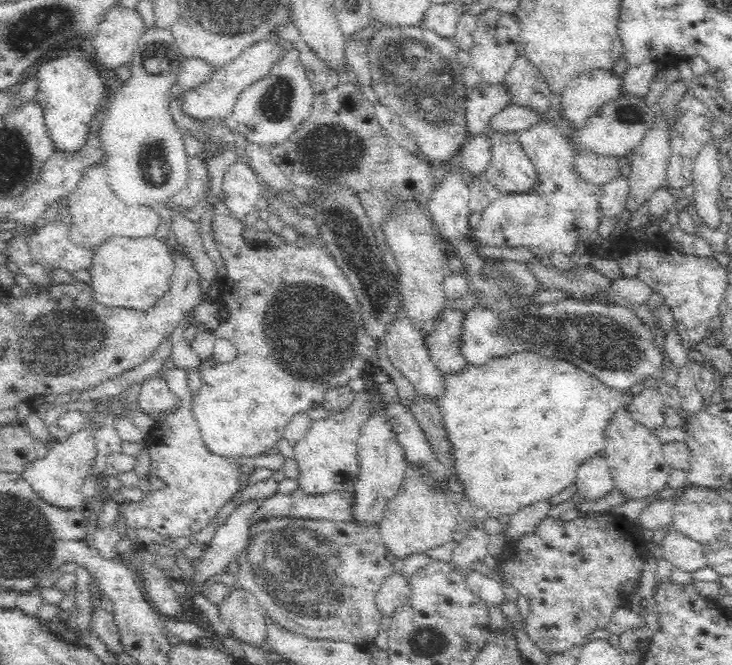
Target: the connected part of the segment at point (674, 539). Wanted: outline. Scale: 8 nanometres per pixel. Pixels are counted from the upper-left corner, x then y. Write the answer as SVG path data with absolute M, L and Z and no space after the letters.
M671 529L662 540L663 559L686 572L696 572L708 566L707 548L690 535Z

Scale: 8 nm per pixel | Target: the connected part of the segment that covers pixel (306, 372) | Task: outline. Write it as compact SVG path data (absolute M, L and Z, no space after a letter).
M222 196L213 208L213 239L227 272L219 285L218 304L228 313L213 333L216 339L230 341L238 353L230 363L204 362L203 386L198 390L200 394L192 396L192 411L203 442L212 454L225 458L256 457L274 451L290 420L300 412L320 408L332 386L361 378L366 364L376 357L377 343L364 329L360 304L348 277L318 237L302 235L292 244L269 248L262 241L249 242L242 237L243 221L232 214Z

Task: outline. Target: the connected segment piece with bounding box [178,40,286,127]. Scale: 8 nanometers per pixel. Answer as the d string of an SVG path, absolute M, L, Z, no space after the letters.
M278 40L260 41L258 44L246 48L232 62L216 68L215 73L206 82L183 91L178 100L181 103L182 113L192 121L206 124L208 127L214 123L230 121L234 105L240 93L253 82L266 76L270 72L272 63L278 60L278 57L281 57L284 51L286 50L278 45Z

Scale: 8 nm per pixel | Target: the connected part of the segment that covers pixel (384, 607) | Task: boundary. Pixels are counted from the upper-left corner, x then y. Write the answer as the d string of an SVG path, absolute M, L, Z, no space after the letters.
M401 571L390 573L377 591L376 604L384 618L390 618L411 598L411 587Z

